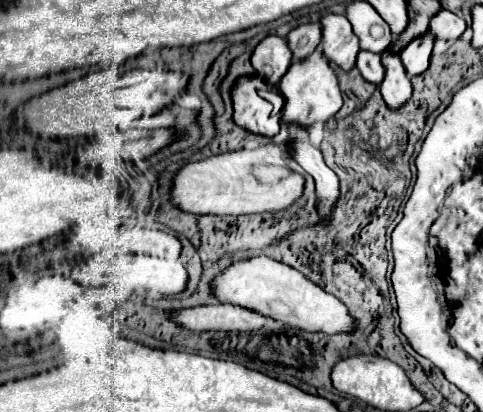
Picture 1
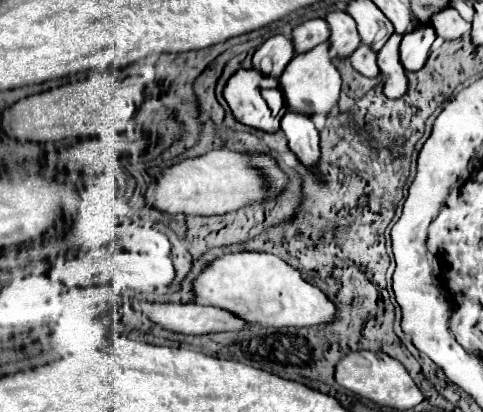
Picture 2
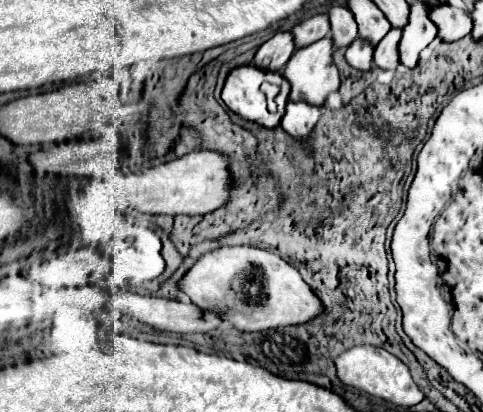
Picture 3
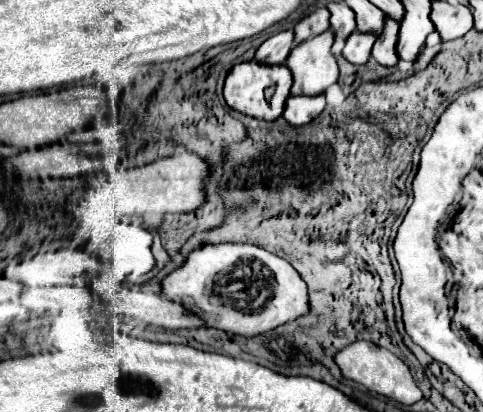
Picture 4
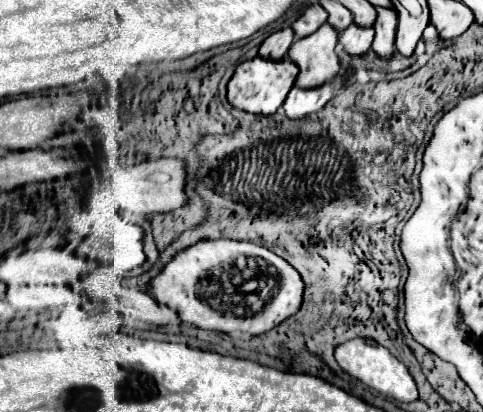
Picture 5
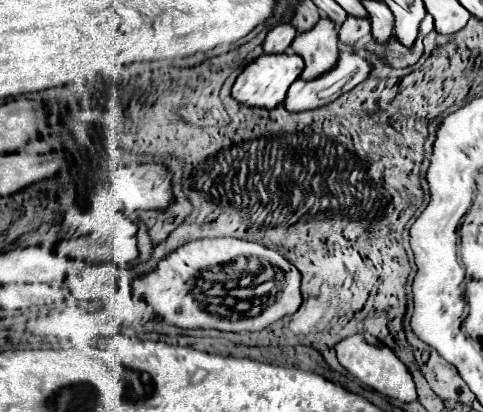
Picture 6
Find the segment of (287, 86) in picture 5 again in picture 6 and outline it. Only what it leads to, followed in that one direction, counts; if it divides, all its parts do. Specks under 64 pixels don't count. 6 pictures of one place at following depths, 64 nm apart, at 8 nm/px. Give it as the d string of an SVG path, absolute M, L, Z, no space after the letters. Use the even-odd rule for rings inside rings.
M262 54L254 62L250 62L242 74L236 78L232 86L232 98L238 104L248 104L250 108L276 108L284 102L286 90L294 80L300 78L300 72L304 68L304 62L296 54Z

